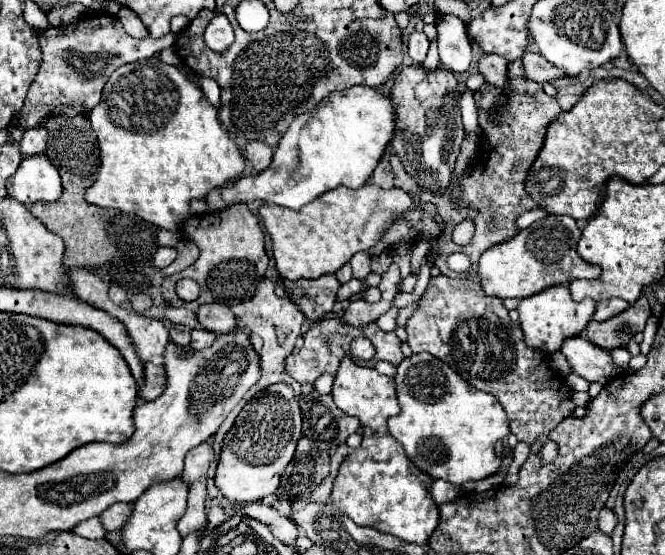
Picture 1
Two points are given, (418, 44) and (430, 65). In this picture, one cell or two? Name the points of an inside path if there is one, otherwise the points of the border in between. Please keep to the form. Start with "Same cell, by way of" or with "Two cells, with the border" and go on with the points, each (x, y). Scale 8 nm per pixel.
Two cells, with the border (420, 65), (426, 59), (431, 42)

